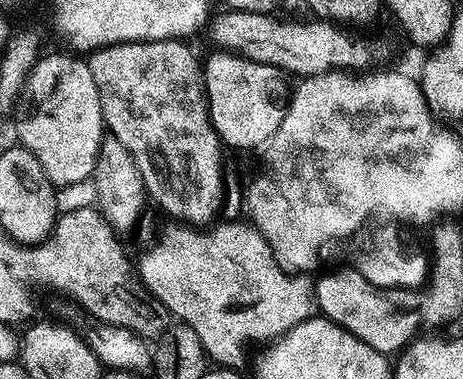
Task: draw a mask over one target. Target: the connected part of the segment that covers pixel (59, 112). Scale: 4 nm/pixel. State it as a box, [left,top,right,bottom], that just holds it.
[16,54,106,189]

